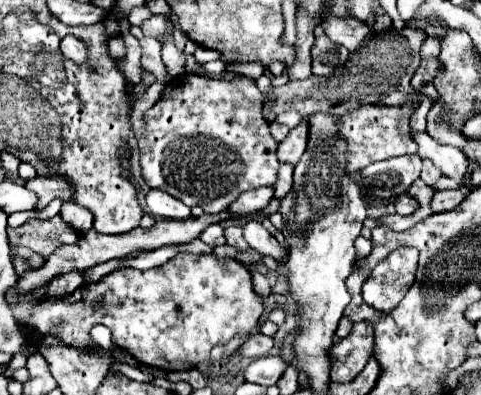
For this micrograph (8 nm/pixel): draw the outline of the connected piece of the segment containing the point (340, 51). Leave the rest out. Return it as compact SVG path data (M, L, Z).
M321 25L315 27L315 45L311 49L313 55L313 75L331 75L339 65L343 65L349 57L349 51L343 45L335 45L323 31Z

